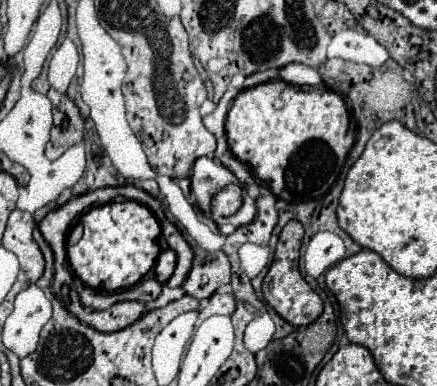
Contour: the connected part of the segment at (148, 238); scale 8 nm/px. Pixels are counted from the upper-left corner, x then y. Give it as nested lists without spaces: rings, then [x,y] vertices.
[[[112,201],[92,207],[80,221],[84,225],[84,237],[68,247],[68,261],[88,287],[108,293],[128,289],[140,283],[140,279],[154,267],[160,253],[160,225],[144,205],[136,201]]]

